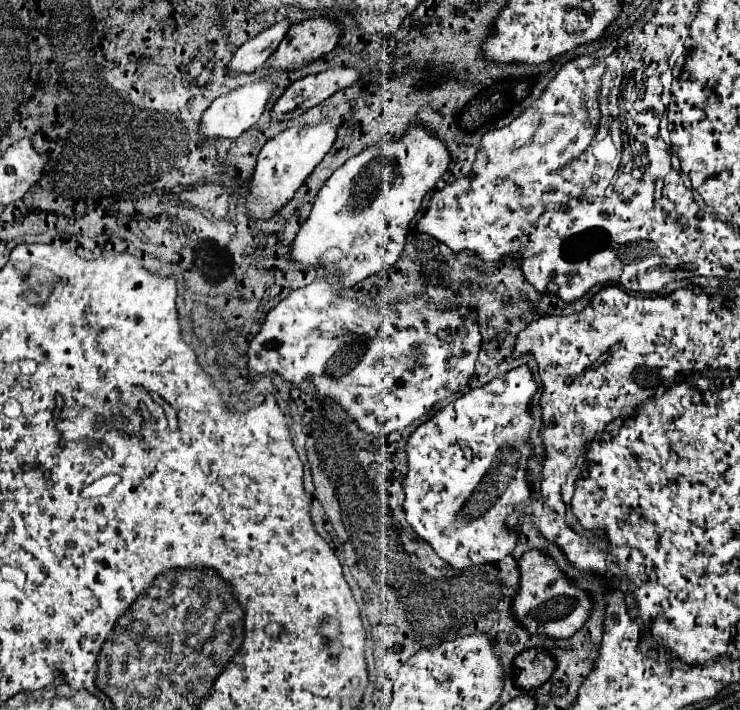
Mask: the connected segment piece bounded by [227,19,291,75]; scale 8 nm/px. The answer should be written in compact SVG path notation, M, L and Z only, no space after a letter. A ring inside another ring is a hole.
M285 19L285 21L265 29L257 37L249 39L247 43L243 43L237 49L237 53L233 55L233 59L229 61L227 73L243 75L243 73L253 73L255 69L259 69L269 59L269 55L277 49L277 45L281 43L281 39L285 37L289 27L291 27L291 23Z

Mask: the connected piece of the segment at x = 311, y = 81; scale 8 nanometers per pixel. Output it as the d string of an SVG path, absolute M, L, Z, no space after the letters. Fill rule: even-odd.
M335 67L317 75L303 77L289 85L271 109L271 121L285 121L299 117L307 109L331 97L335 91L353 85L359 79L357 69Z

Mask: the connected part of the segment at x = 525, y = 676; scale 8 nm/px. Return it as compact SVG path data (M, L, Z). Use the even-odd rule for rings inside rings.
M527 649L519 653L513 659L513 667L519 669L519 675L515 679L515 687L521 691L535 691L539 685L543 685L551 673L553 673L553 659L543 659L545 653L541 649Z

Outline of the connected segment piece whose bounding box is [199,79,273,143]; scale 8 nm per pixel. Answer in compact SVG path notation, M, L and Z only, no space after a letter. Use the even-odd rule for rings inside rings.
M263 79L257 83L249 83L241 89L235 89L233 93L219 97L211 103L211 107L203 113L201 117L201 125L199 125L199 133L201 133L201 141L205 143L207 139L237 139L241 133L245 133L249 127L253 127L257 123L257 119L261 117L267 99L271 97L271 89L273 85Z

